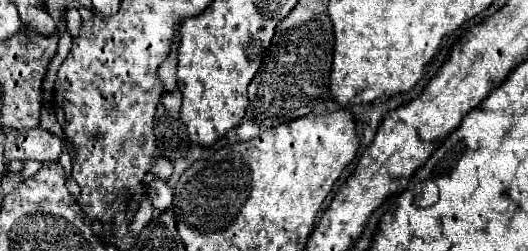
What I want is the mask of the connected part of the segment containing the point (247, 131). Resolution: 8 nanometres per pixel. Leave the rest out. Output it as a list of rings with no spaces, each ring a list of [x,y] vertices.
[[[245,119],[239,127],[237,127],[237,133],[239,133],[239,139],[241,141],[247,141],[247,139],[253,139],[257,133],[259,133],[261,129],[253,123],[253,121],[249,121],[249,119]]]

